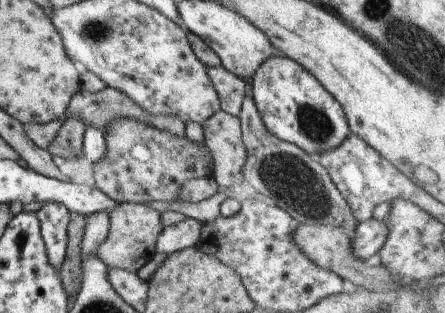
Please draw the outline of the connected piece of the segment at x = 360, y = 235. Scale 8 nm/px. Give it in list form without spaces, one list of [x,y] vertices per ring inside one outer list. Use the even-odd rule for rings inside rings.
[[[370,218],[358,222],[351,237],[351,252],[359,260],[375,259],[376,252],[383,246],[386,238],[387,226],[384,220]]]

